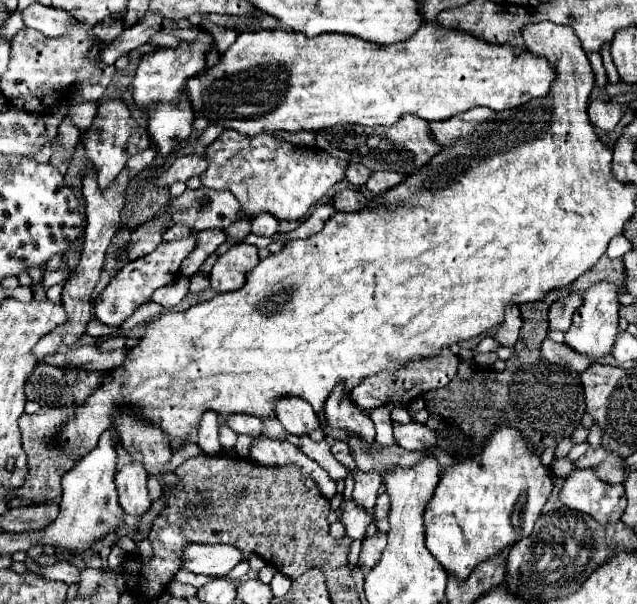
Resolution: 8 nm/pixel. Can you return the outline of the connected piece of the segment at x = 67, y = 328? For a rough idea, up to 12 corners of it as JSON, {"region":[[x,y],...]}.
{"region":[[83,178],[87,228],[81,262],[63,286],[67,322],[39,340],[37,360],[73,346],[91,320],[91,294],[131,178],[107,190]]}

